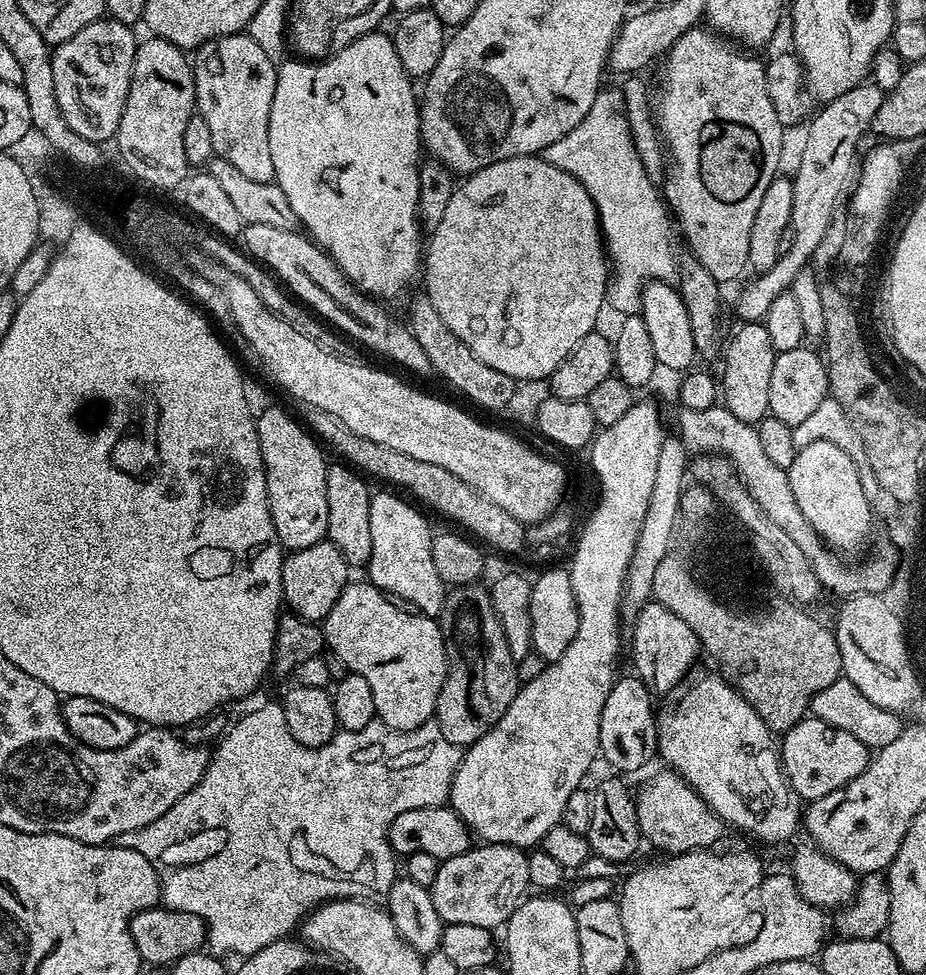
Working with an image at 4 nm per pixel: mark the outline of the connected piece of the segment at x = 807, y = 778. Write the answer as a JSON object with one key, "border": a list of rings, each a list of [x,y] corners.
{"border":[[[813,715],[799,720],[793,728],[783,733],[779,749],[788,785],[804,802],[817,800],[846,786],[854,778],[858,778],[862,770],[868,768],[870,759],[870,749],[858,742],[854,734],[846,734],[846,730],[838,730]]]}

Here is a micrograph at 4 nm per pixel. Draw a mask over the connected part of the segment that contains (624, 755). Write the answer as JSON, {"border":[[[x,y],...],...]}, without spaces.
{"border":[[[621,675],[612,685],[610,694],[606,694],[606,706],[602,706],[602,718],[600,719],[600,756],[612,768],[620,772],[636,772],[651,762],[652,756],[657,755],[656,747],[656,718],[657,709],[652,709],[653,693],[635,675]]]}

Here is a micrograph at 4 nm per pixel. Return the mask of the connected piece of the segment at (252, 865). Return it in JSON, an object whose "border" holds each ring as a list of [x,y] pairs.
{"border":[[[283,703],[264,704],[261,708],[246,713],[229,730],[228,736],[221,738],[216,752],[214,748],[211,753],[207,770],[202,774],[199,783],[192,787],[190,794],[178,798],[178,802],[174,802],[174,806],[170,806],[170,810],[166,810],[166,814],[158,818],[158,822],[150,822],[150,826],[122,834],[118,837],[118,844],[121,848],[138,850],[152,863],[160,879],[163,907],[186,910],[186,914],[198,914],[198,918],[204,920],[208,928],[206,944],[209,949],[217,948],[217,950],[212,949],[217,953],[237,952],[240,958],[247,958],[258,950],[270,946],[276,940],[291,937],[304,917],[325,902],[333,900],[371,901],[376,898],[372,896],[387,897],[390,886],[398,879],[398,856],[393,852],[388,841],[390,822],[394,822],[394,818],[398,818],[398,814],[406,810],[439,808],[447,805],[450,786],[460,765],[461,755],[461,749],[457,745],[446,742],[446,738],[442,738],[442,730],[434,722],[405,732],[373,722],[357,732],[338,730],[330,738],[330,742],[317,748],[307,748],[294,738],[294,734],[290,734],[290,726],[286,726]]]}

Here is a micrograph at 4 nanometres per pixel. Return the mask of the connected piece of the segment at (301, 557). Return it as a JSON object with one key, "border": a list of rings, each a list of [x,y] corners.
{"border":[[[327,538],[319,540],[314,546],[289,551],[282,566],[283,603],[287,607],[289,604],[292,607],[289,609],[304,620],[322,622],[350,582],[348,572],[350,573],[350,566],[346,558],[342,558],[338,546],[334,546]]]}

